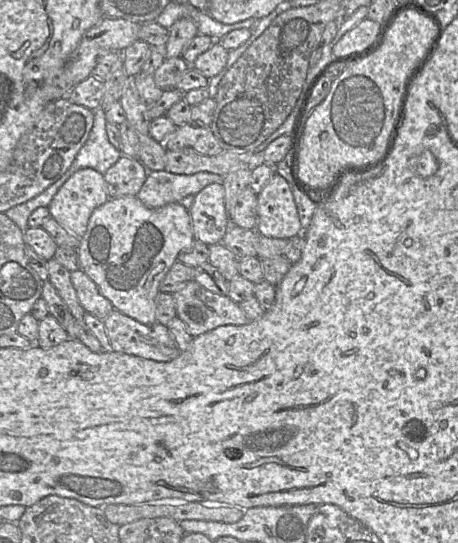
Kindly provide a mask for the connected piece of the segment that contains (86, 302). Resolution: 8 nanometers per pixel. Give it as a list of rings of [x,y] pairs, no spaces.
[[[80,269],[70,272],[70,279],[84,311],[100,320],[113,312],[114,307],[98,290],[96,284]]]

